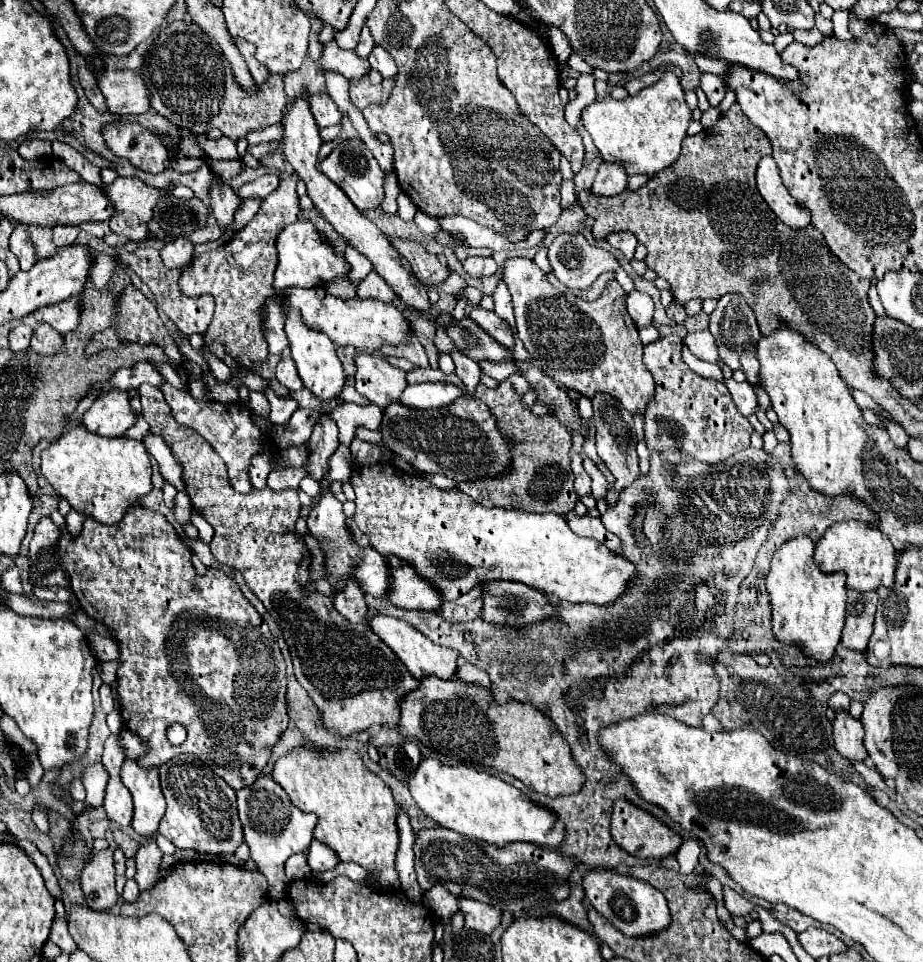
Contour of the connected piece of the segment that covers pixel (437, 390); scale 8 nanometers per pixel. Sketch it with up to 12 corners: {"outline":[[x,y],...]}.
{"outline":[[448,381],[408,385],[400,403],[444,407],[462,397]]}

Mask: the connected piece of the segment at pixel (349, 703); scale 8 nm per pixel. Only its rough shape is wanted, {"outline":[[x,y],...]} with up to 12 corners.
{"outline":[[138,391],[212,555],[282,629],[324,725],[398,727],[418,689],[312,583],[294,489],[234,491],[222,457]]}

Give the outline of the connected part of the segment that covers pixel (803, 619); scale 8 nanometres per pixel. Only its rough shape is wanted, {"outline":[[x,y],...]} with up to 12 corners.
{"outline":[[806,535],[772,559],[772,631],[828,661],[846,573],[824,573]]}

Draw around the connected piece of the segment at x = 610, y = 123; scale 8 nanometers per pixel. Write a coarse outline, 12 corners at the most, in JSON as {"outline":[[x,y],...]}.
{"outline":[[672,71],[582,125],[604,161],[656,175],[680,155],[692,109]]}

